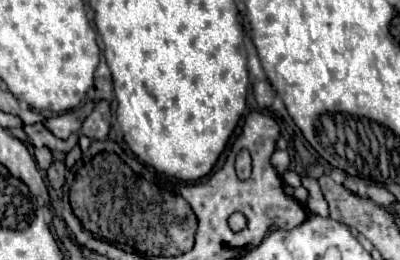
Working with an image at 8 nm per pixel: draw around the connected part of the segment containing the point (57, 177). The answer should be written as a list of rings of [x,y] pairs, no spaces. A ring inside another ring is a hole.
[[[52,162],[52,166],[48,168],[48,180],[50,180],[50,184],[52,184],[54,190],[62,190],[64,180],[66,180],[64,174],[66,174],[64,164],[62,162]]]

